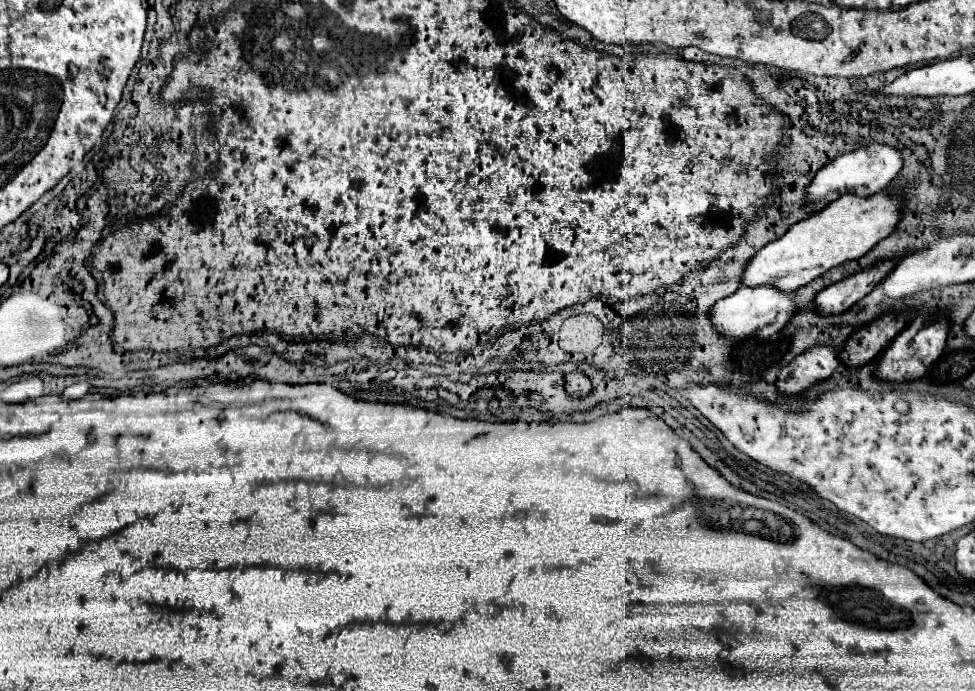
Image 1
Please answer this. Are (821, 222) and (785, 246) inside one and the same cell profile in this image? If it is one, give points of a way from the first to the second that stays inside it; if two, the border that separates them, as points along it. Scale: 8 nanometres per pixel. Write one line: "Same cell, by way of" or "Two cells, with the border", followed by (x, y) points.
Same cell, by way of (806, 236)

